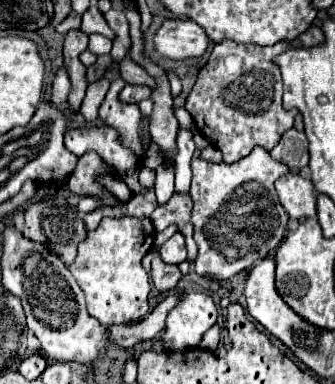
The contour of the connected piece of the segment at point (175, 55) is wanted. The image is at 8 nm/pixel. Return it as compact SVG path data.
M165 18L155 32L155 50L169 60L199 58L207 50L207 34L193 20Z

